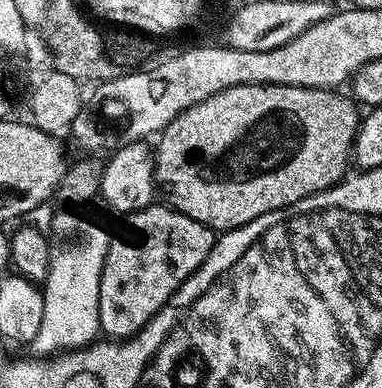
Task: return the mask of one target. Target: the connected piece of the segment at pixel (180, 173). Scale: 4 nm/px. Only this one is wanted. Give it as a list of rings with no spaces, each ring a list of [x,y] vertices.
[[[245,84],[234,86],[215,96],[209,96],[204,102],[192,106],[187,112],[182,112],[157,137],[156,180],[159,185],[166,184],[166,192],[170,195],[169,207],[175,208],[180,214],[214,229],[215,233],[226,233],[230,229],[242,227],[251,223],[260,215],[273,211],[290,210],[300,199],[311,199],[319,195],[322,180],[330,180],[333,176],[341,177],[346,168],[346,159],[350,160],[354,151],[355,135],[360,127],[359,105],[349,95],[328,88],[301,88],[300,86],[284,86],[283,84]]]

